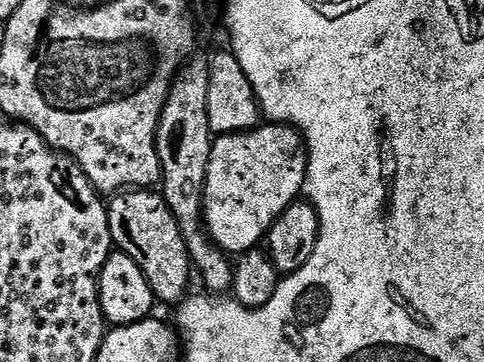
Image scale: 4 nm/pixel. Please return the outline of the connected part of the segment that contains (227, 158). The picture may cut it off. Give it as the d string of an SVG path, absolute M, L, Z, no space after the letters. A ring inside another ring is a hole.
M261 124L254 130L238 130L221 134L212 143L210 164L204 189L204 225L216 245L229 256L255 250L265 241L268 230L291 202L301 197L308 171L308 143L292 126Z

